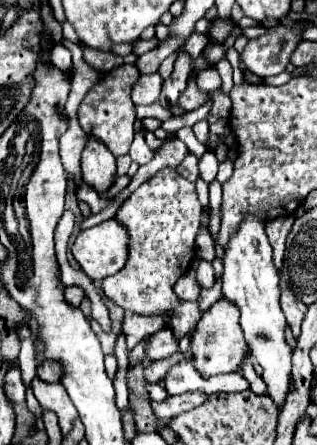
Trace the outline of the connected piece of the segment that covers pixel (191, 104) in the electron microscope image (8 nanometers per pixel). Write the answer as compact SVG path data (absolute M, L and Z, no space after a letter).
M189 80L187 90L185 90L185 92L181 94L181 98L179 98L179 106L189 112L189 110L195 110L195 108L199 108L201 104L205 104L205 100L207 100L207 94L203 94L203 92L197 90L195 80Z

